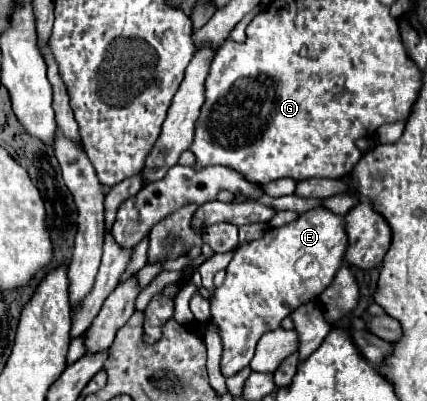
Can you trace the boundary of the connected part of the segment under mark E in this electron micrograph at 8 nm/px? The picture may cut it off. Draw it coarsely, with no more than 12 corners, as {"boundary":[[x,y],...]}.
{"boundary":[[321,206],[237,248],[211,300],[223,376],[343,266]]}

